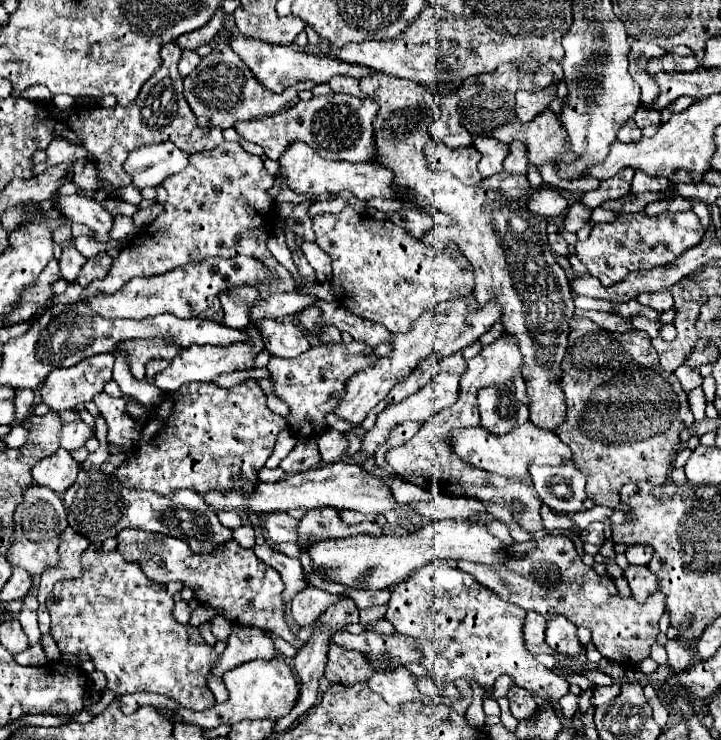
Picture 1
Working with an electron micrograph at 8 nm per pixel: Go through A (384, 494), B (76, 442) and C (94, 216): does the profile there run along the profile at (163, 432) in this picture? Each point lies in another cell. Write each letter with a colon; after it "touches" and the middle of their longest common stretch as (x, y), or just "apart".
A: touches (229, 490)
B: apart
C: apart

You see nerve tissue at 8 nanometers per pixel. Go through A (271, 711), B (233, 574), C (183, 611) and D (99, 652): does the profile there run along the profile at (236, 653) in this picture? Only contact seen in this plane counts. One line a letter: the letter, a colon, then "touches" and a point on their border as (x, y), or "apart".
A: touches (247, 661)
B: touches (250, 625)
C: apart
D: touches (213, 665)

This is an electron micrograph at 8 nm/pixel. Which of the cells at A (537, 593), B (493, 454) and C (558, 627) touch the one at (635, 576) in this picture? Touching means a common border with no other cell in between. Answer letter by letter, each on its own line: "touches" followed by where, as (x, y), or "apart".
A: touches (646, 597)
B: apart
C: apart

